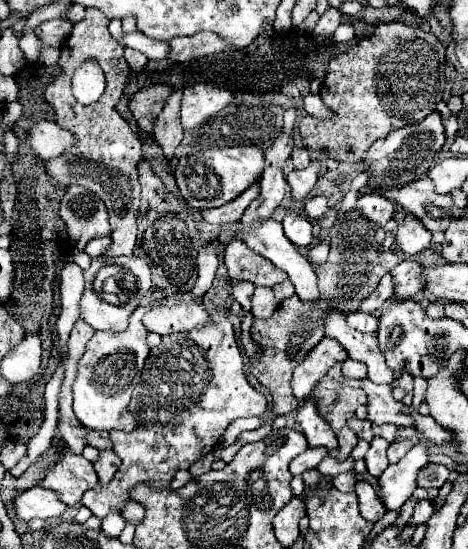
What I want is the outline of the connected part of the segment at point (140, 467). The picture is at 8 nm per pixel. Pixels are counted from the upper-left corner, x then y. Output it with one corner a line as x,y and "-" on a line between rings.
219,307
211,313
211,323
207,323
205,327
189,331
185,335
163,337
161,345
151,349
149,359
143,367
141,383
135,387
129,403
129,411
137,419
137,429
133,433
111,431
111,439
115,445
113,451
121,455
123,465
119,467
117,475
113,477
113,483
109,483
107,489
87,491
81,503
87,509
91,509
93,515
97,515
99,519
105,519
109,513
123,511
121,499
125,501
127,493
133,487
137,487
139,483
149,483
151,487
159,487
159,489
169,487
169,481
175,477
179,469
189,469
195,461
215,451
219,437
233,419
261,415
265,409
267,409
267,399
257,389
253,389
247,383
247,377
243,375
241,353
237,347
233,325
229,323
229,313
227,309

